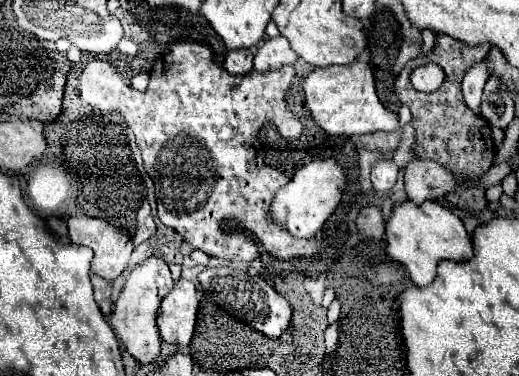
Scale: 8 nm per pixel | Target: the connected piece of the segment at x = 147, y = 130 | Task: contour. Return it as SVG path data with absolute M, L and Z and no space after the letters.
M178 41L168 55L154 61L150 85L140 95L142 105L120 105L120 113L124 115L128 127L134 131L136 143L139 143L138 147L142 150L146 171L154 179L160 221L180 233L192 247L206 251L211 257L222 255L222 245L226 243L230 229L248 231L270 255L282 259L314 255L326 247L322 235L296 239L284 231L284 227L280 229L277 223L272 223L268 215L272 195L276 189L280 189L280 185L290 181L290 175L264 163L260 133L300 133L298 119L286 105L286 91L294 79L294 67L280 67L268 73L250 71L248 75L234 77L214 63L213 53L208 47L192 41Z

